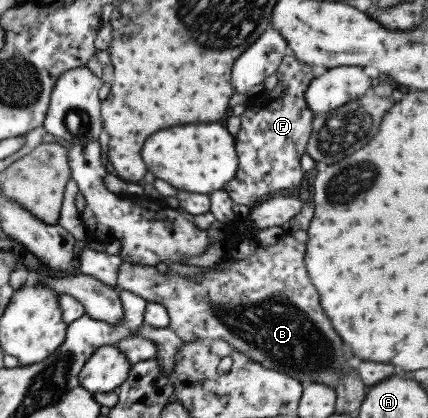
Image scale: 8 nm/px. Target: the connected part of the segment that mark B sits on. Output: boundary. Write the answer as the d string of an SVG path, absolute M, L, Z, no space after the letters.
M282 235L273 246L257 243L251 256L243 259L226 257L219 261L213 270L202 271L190 279L166 271L159 274L155 266L121 262L117 266L117 288L129 291L137 297L161 305L167 313L169 328L181 339L191 341L225 341L233 350L241 352L250 360L260 363L267 369L277 370L297 381L322 383L331 389L345 372L356 374L355 361L343 361L341 339L331 329L327 317L323 315L317 293L309 283L303 256L306 247L292 238Z

